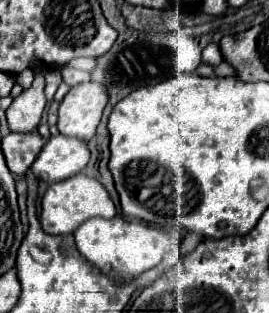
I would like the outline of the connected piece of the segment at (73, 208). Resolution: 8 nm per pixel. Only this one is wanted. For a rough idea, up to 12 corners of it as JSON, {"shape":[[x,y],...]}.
{"shape":[[84,173],[52,183],[40,225],[70,235],[116,207],[100,181]]}

